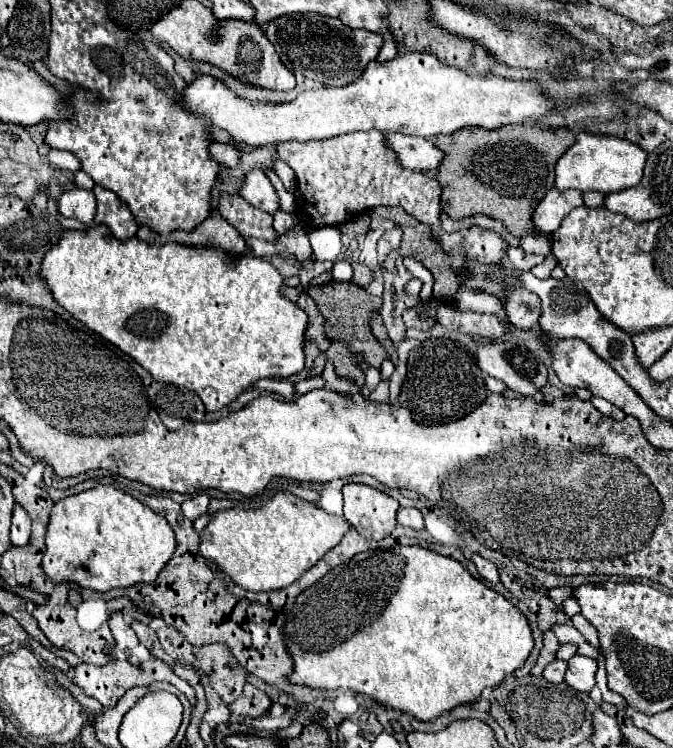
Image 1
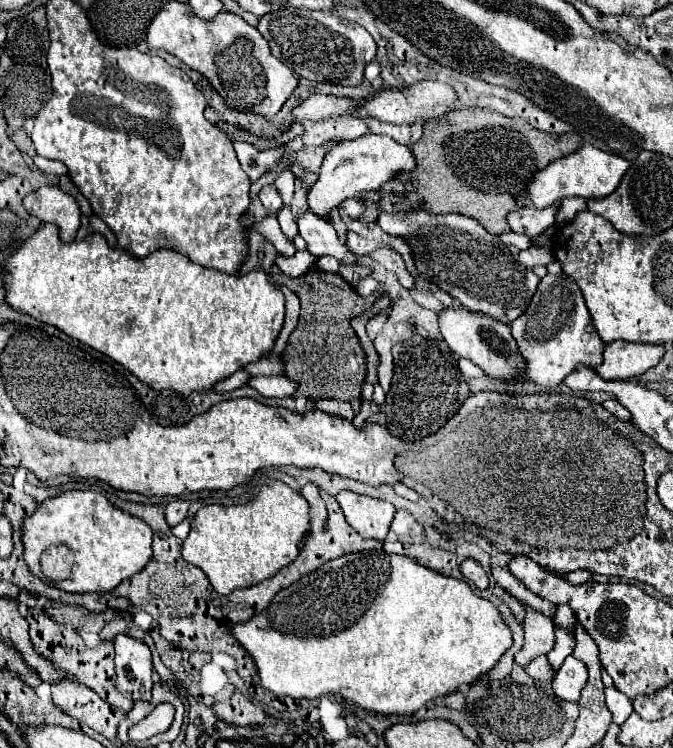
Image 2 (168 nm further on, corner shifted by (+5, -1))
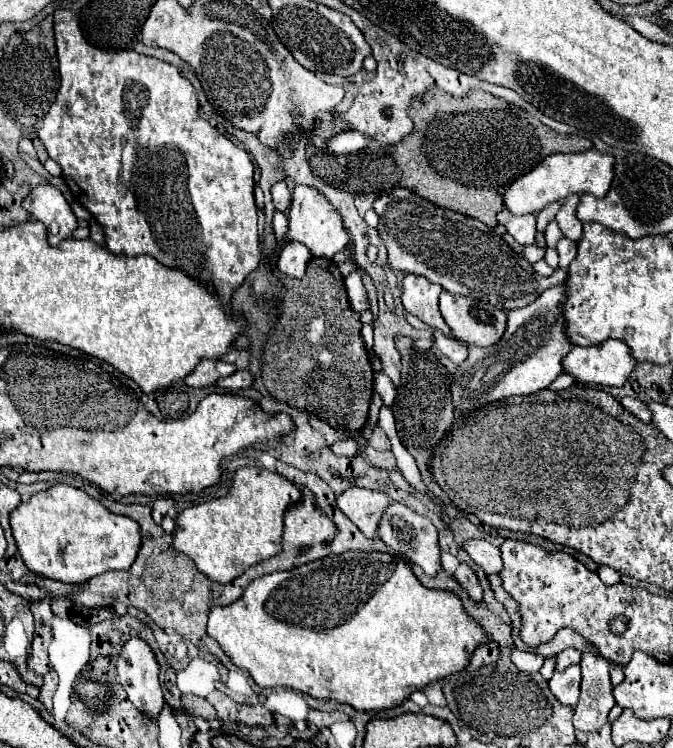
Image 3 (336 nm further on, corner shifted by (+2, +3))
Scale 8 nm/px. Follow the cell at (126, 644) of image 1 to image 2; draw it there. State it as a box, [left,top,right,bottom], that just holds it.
[116,634,152,700]

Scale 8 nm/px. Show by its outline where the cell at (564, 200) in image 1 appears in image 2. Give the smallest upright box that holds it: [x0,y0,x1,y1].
[508,206,558,238]

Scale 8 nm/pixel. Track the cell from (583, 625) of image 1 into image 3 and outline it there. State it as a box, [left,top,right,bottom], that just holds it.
[573,650,615,732]

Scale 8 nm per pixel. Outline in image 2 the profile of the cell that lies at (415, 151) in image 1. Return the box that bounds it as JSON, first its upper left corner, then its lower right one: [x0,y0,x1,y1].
[308,134,416,222]

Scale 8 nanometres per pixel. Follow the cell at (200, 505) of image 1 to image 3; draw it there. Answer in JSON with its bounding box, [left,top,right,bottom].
[153,498,175,524]

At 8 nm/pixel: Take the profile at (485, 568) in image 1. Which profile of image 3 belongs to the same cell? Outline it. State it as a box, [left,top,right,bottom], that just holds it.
[453,562,483,602]

